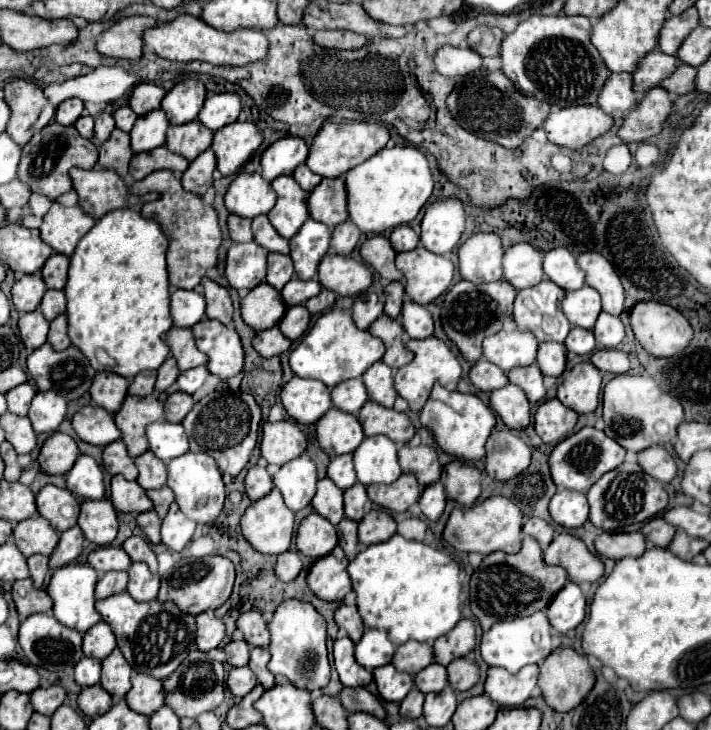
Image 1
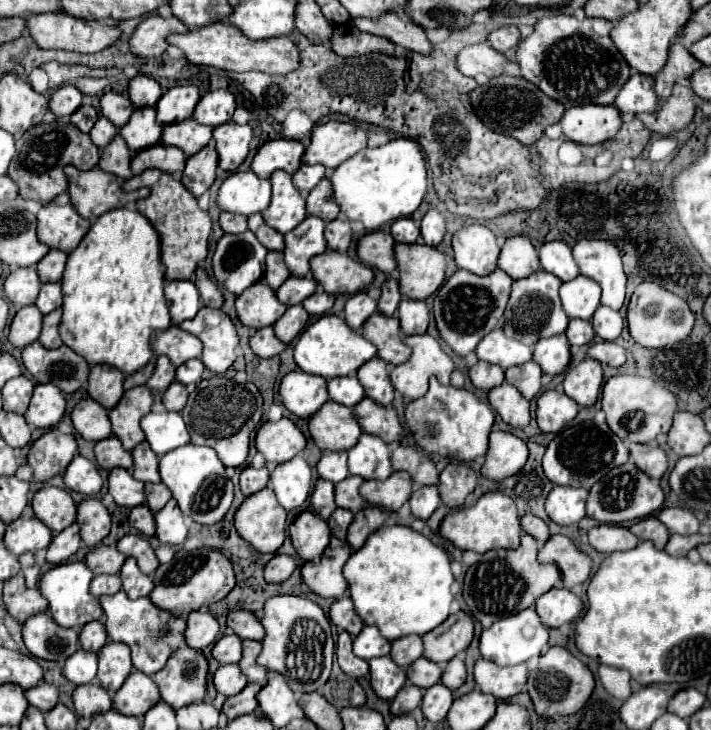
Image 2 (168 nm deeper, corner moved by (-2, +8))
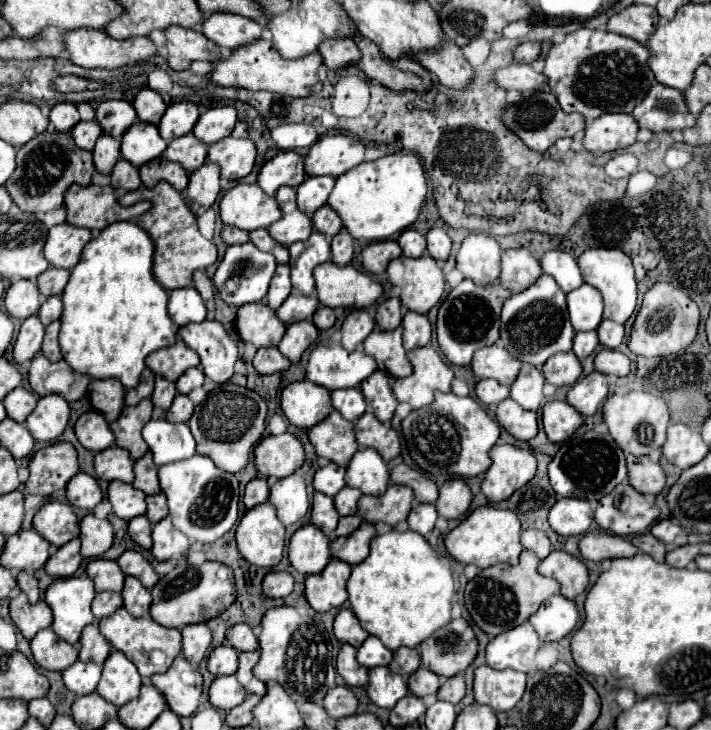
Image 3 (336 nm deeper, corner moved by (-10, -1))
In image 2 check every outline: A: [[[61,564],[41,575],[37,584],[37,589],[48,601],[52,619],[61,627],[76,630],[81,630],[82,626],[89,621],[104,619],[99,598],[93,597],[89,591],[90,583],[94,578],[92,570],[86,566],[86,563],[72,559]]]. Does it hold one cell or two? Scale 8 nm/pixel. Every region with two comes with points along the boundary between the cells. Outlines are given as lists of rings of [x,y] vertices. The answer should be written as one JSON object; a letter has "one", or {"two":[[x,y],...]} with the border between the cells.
{"A":"one"}

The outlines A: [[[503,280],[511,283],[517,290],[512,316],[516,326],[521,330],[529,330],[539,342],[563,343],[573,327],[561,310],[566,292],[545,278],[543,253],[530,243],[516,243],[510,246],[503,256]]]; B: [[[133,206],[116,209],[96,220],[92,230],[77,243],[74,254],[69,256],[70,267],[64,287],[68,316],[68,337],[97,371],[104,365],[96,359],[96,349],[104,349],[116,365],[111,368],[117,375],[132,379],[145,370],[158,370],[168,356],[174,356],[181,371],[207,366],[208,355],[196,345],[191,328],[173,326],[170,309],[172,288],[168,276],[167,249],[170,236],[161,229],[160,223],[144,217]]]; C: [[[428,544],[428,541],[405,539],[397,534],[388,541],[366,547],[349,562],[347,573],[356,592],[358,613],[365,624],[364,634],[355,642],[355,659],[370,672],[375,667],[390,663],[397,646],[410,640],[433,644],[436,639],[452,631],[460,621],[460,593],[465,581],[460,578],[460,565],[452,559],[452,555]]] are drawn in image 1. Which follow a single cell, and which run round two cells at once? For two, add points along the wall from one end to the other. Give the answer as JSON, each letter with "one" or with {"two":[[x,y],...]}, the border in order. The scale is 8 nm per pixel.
{"A":{"two":[[544,278],[536,284],[517,291]]},"B":{"two":[[172,325],[162,336],[170,349],[171,355]]},"C":{"two":[[365,628],[381,628],[397,645]]}}

